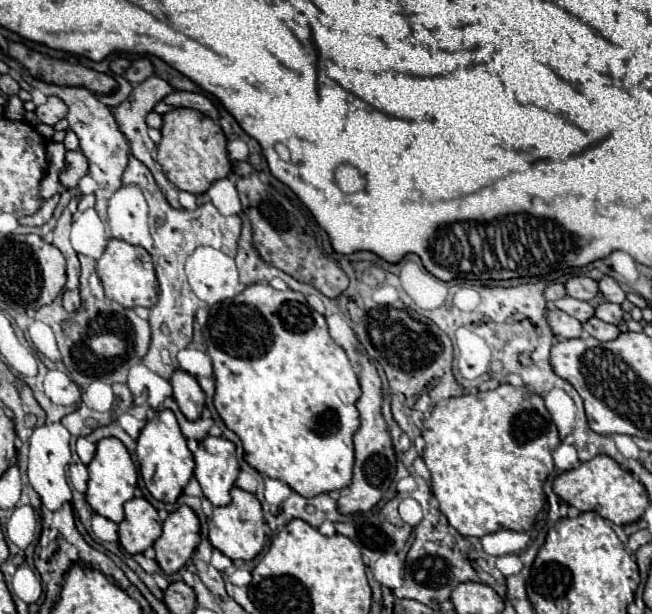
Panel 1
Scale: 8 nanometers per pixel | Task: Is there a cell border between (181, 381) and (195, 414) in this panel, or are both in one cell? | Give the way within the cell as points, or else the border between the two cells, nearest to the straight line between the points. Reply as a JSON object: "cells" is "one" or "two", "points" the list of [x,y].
{"cells":"one","points":[[186,407]]}

